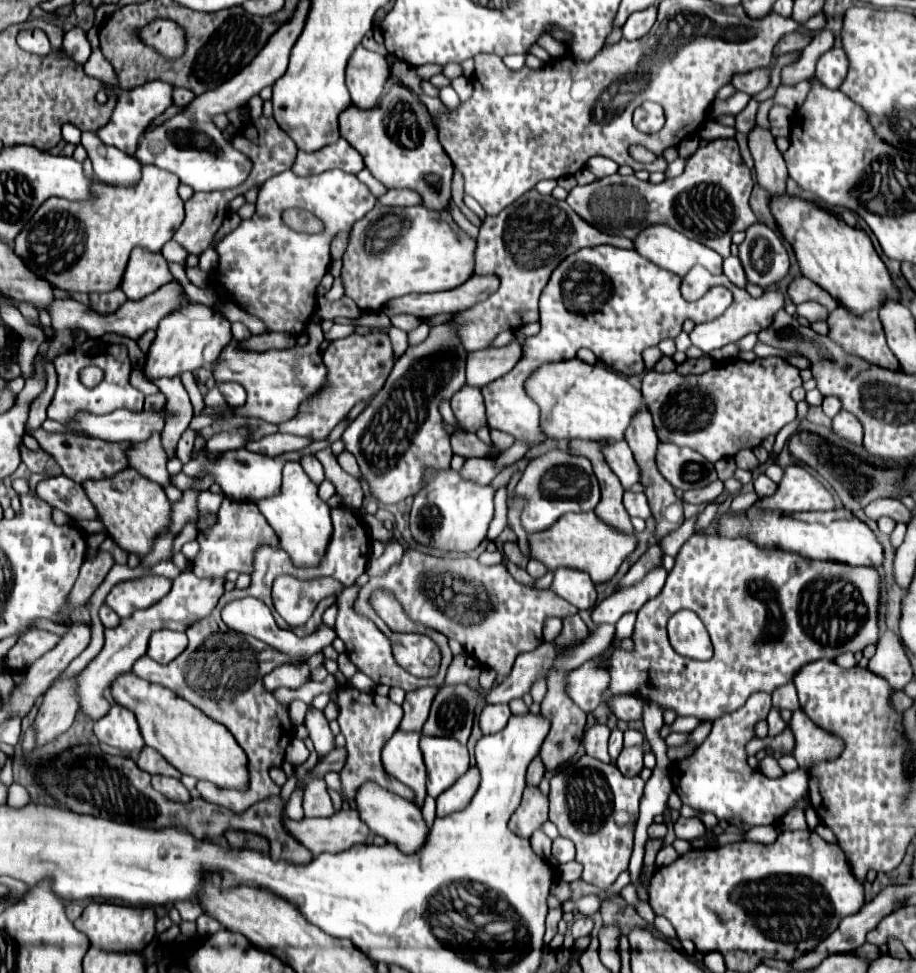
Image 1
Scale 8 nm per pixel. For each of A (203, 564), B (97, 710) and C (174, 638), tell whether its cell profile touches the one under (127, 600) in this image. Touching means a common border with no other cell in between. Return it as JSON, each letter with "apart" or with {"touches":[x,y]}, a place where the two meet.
{"A":"apart","B":{"touches":[151,605]},"C":"apart"}

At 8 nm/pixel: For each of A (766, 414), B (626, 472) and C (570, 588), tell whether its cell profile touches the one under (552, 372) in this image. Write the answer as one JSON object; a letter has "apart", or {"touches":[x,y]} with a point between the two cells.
{"A":{"touches":[642,396]},"B":{"touches":[616,440]},"C":"apart"}

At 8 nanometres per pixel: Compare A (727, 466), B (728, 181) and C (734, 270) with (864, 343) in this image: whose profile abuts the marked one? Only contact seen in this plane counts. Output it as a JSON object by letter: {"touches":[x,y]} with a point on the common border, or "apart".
{"A":"apart","B":"apart","C":"apart"}

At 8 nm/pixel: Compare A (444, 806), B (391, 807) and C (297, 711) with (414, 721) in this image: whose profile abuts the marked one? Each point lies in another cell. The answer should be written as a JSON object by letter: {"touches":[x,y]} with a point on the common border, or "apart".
{"A":"apart","B":"apart","C":"apart"}

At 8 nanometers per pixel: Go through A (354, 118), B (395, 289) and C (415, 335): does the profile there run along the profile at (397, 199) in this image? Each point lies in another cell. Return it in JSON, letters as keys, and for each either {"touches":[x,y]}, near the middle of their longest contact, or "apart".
{"A":{"touches":[410,189]},"B":{"touches":[398,206]},"C":"apart"}

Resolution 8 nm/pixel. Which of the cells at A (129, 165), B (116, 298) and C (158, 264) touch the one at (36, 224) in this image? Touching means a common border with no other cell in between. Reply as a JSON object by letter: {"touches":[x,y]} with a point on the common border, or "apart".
{"A":{"touches":[121,185]},"B":{"touches":[104,291]},"C":{"touches":[129,257]}}

